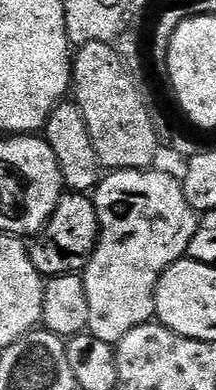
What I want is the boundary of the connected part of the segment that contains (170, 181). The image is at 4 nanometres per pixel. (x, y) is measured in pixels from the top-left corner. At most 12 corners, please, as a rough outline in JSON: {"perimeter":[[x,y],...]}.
{"perimeter":[[105,173],[82,272],[87,333],[115,346],[200,226],[179,177]]}

